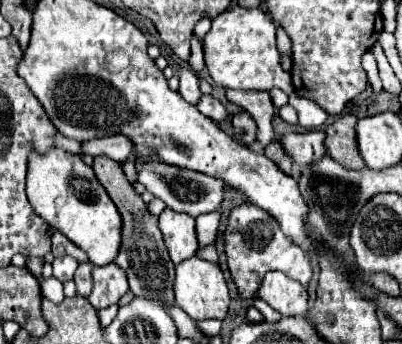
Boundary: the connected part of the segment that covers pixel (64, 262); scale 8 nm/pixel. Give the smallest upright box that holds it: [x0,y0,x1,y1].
[52,257,78,283]

